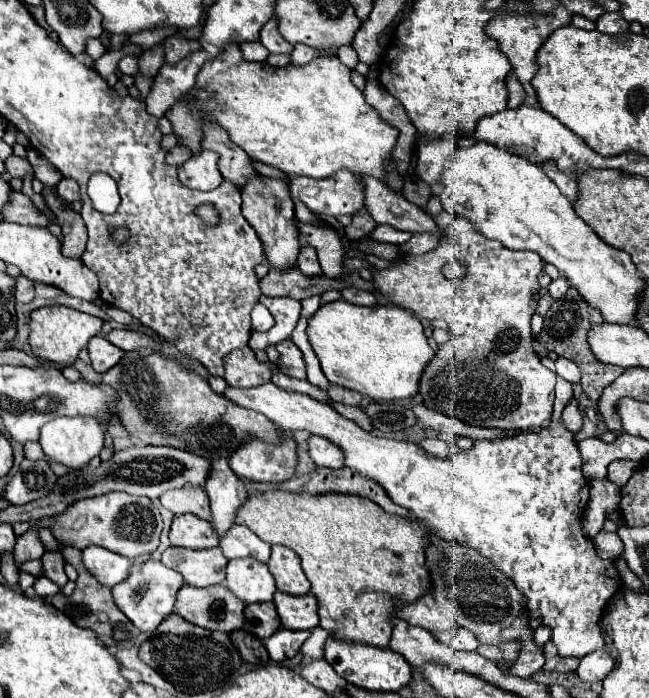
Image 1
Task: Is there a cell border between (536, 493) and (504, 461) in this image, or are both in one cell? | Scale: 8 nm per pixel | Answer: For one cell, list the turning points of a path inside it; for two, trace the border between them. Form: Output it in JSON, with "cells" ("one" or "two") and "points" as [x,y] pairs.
{"cells":"one","points":[[540,487],[519,479]]}

